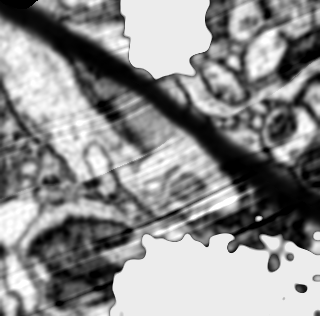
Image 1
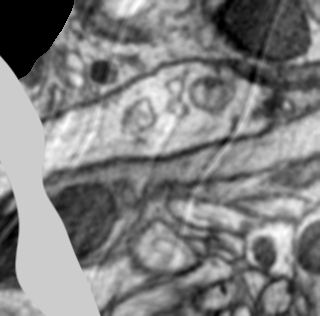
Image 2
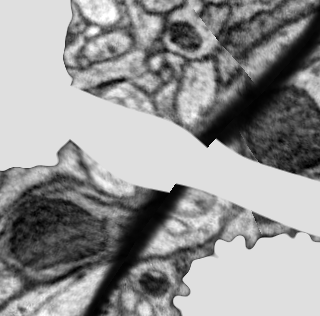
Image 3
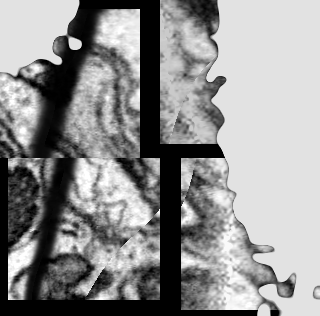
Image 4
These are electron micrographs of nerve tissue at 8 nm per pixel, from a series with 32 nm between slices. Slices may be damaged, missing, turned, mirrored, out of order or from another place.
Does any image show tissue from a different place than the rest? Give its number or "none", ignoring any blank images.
none

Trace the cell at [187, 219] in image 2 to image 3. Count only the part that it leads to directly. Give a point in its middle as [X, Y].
[198, 91]

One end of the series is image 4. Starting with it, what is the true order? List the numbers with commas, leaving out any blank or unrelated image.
4, 1, 3, 2

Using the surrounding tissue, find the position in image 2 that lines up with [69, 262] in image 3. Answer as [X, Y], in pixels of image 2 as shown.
[59, 192]

